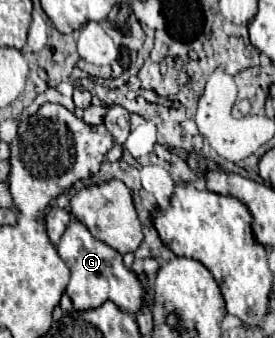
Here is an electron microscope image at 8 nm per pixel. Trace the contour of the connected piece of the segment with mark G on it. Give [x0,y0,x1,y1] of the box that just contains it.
[57,220,147,314]

